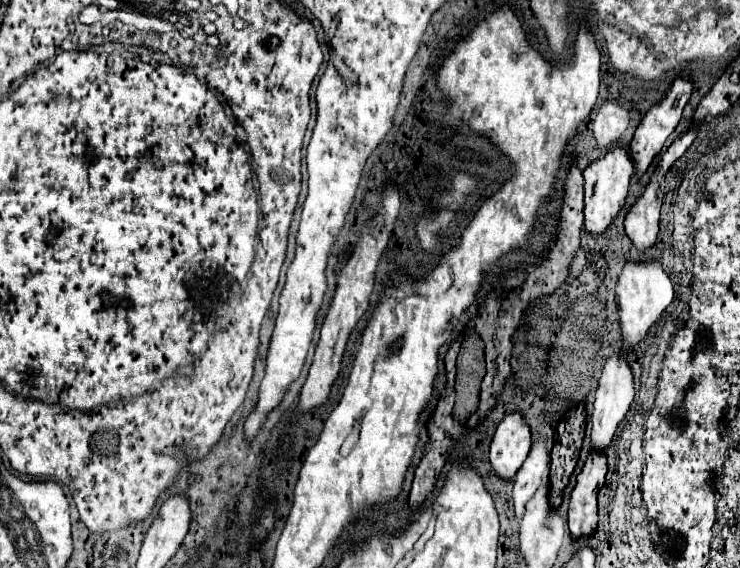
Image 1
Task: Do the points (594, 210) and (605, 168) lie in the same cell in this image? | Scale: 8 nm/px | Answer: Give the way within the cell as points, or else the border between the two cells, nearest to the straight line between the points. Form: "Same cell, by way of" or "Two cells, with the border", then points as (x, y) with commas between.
Same cell, by way of (600, 190)

